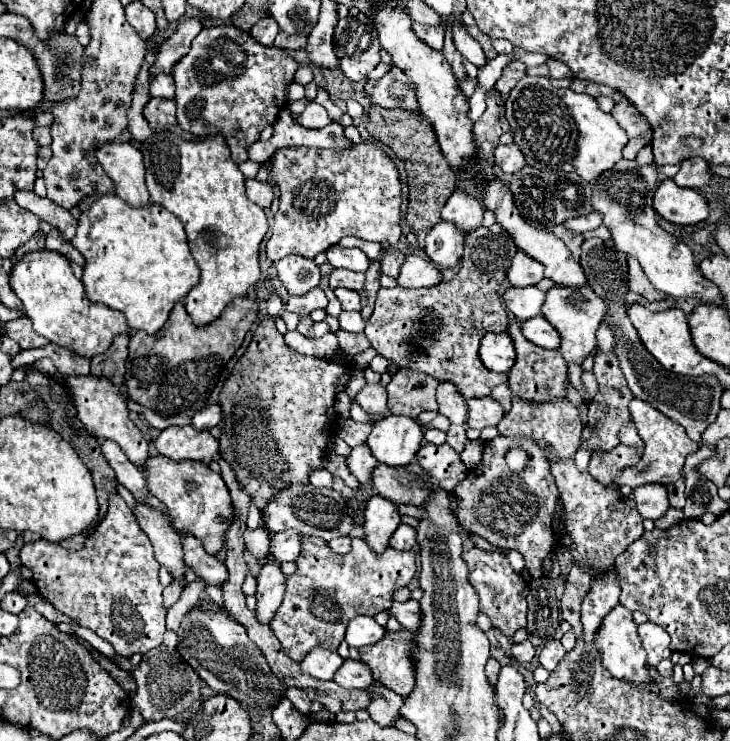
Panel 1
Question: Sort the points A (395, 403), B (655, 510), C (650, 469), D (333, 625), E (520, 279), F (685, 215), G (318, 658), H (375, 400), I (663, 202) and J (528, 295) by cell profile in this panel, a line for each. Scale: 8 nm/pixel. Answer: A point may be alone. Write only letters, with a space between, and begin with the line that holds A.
A
B
C
D
E
F I
G
H
J

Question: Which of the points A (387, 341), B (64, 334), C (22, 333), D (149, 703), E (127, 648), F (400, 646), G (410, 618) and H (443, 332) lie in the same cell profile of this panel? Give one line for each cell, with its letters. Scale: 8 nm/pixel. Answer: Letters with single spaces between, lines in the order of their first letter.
A H
B
C
D
E
F
G

